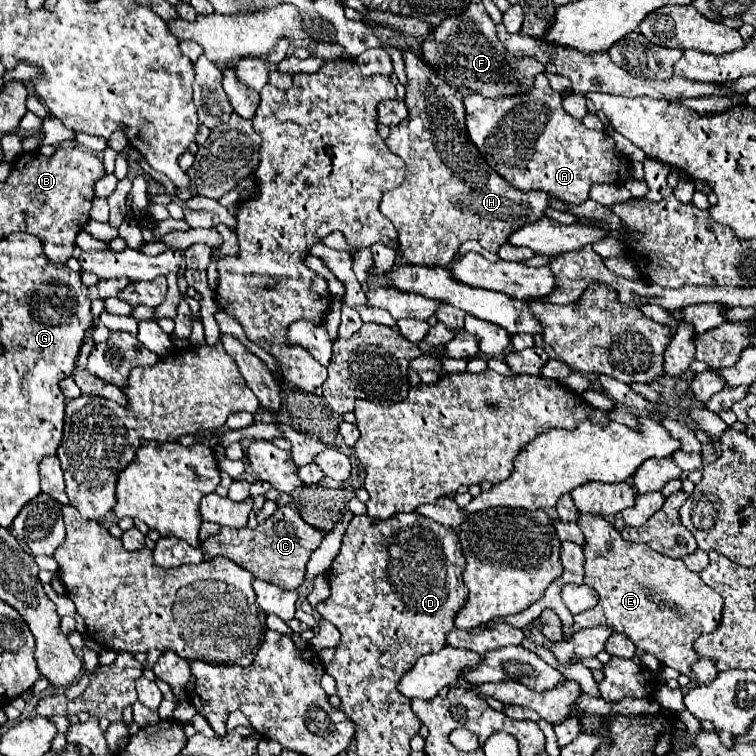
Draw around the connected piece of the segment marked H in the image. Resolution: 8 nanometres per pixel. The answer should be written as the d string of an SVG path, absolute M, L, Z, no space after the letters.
M405 47L401 49L403 61L405 61L405 73L407 73L407 95L405 105L409 111L407 121L401 121L399 125L391 127L389 137L385 143L393 147L395 155L399 155L407 165L405 183L401 183L397 189L387 191L381 199L379 211L395 225L399 233L401 243L401 257L409 265L441 265L451 267L455 257L459 255L461 243L475 239L481 243L483 249L497 253L501 243L507 243L509 237L529 225L535 223L545 215L545 211L551 207L553 197L543 191L519 191L511 183L507 183L495 169L487 165L475 143L467 135L465 125L465 105L463 95L459 89L445 83L433 67L421 59L413 49Z

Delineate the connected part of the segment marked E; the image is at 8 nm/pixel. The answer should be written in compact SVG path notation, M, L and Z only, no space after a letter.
M579 513L577 527L585 535L585 585L599 593L599 601L595 607L579 613L573 617L571 631L577 633L579 629L587 627L611 627L613 631L625 633L637 649L643 649L655 655L663 665L673 667L687 677L691 677L691 665L697 661L697 653L693 651L693 639L701 633L709 633L717 629L721 619L721 595L715 593L709 585L703 583L701 575L687 569L683 559L671 559L657 551L651 551L645 543L629 543L621 537L621 533L603 517Z

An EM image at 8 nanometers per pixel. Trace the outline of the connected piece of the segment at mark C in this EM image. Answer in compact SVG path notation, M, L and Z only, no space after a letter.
M285 505L279 507L265 523L259 523L255 529L221 527L217 535L211 535L201 543L201 551L207 561L217 555L223 555L235 561L239 567L251 571L257 579L269 581L281 589L297 589L303 583L305 565L311 553L319 547L321 537L325 537L321 529L315 529L309 523L305 523L301 515L297 515L291 507Z

